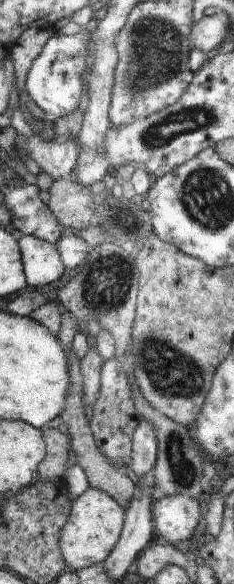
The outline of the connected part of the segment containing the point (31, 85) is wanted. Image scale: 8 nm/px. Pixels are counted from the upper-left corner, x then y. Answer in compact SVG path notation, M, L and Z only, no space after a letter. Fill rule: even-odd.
M89 32L75 36L54 33L46 41L41 53L33 60L24 83L24 90L48 117L53 119L62 117L78 108L82 90L81 75L87 70L85 59L89 42Z

